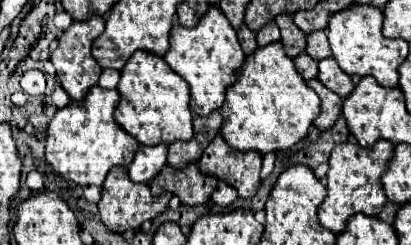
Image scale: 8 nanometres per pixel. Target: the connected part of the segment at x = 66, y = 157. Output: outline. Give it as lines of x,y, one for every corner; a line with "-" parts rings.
93,86
83,100
73,100
65,108
59,108
55,112
47,128
47,146
45,146
45,158
55,172
59,172
61,176
79,186
89,184
101,186
107,172
113,166
119,164
129,166
129,162
137,152
139,142
113,120
113,110
117,108
117,102
119,102
117,90

